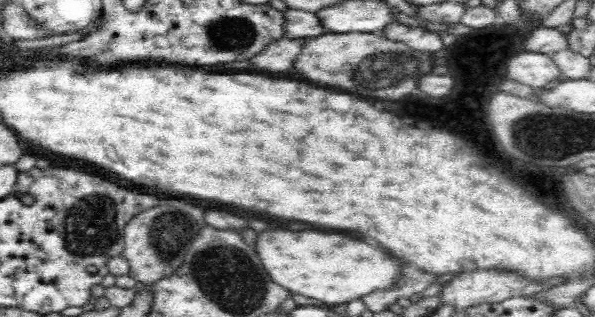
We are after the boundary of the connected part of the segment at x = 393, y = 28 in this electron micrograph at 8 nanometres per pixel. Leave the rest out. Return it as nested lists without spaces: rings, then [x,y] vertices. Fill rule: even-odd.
[[[390,22],[385,25],[378,35],[388,36],[392,40],[401,40],[408,44],[414,51],[440,51],[445,46],[440,36],[428,29],[414,28],[405,24]]]

